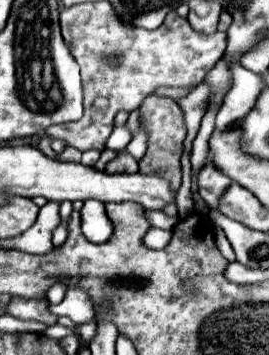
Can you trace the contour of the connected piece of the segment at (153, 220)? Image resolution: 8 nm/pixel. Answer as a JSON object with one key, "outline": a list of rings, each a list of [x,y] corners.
{"outline":[[[147,209],[145,217],[151,227],[159,227],[159,229],[167,229],[167,231],[171,231],[177,223],[175,217],[167,217],[163,211],[153,211],[153,209]]]}

